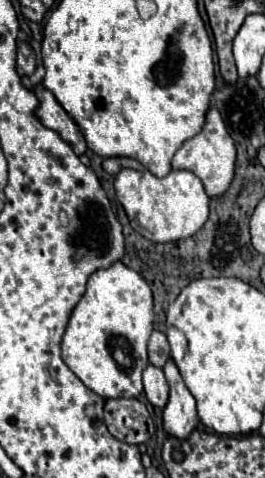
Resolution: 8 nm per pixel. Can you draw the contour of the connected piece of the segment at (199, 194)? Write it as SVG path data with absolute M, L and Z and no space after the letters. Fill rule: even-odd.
M122 169L116 175L114 187L132 229L154 243L170 243L192 237L208 219L210 197L206 195L202 181L192 171L170 171L166 177L156 177L150 171Z

